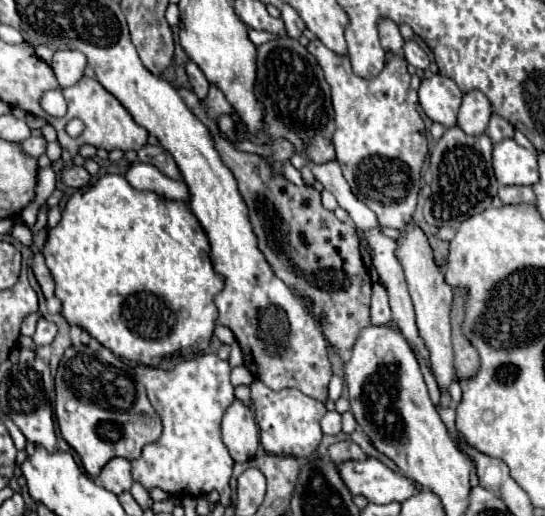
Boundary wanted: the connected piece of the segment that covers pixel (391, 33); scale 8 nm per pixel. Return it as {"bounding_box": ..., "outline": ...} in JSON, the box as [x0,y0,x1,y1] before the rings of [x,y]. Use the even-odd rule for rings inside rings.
{"bounding_box":[380,19,404,57],"outline":[[[384,19],[380,23],[380,41],[382,41],[382,47],[398,57],[404,57],[404,39],[398,31],[398,25],[392,23],[390,19]]]}

